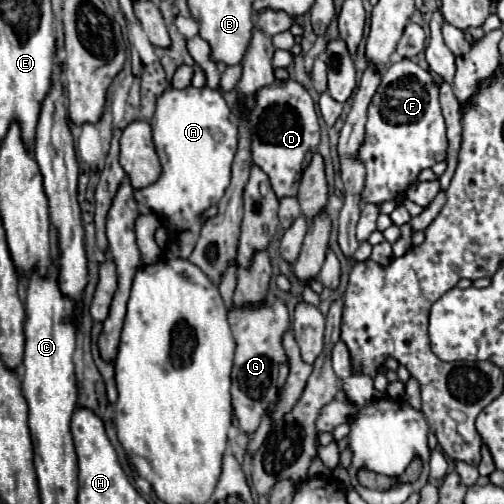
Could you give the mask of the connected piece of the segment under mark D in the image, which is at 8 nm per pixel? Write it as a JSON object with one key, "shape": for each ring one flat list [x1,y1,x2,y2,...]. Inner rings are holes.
{"shape":[[274,81,266,87,262,87,262,91,258,91,254,95,254,105,248,107,246,99,238,93,236,97,236,111,238,115,248,115,248,129,252,135,252,159,254,163,270,177,272,189,278,197,288,197,288,195,296,195,298,193,298,179,302,175,302,171,308,167,312,155,318,149,320,143,320,125,318,125,318,117,316,117,316,109,314,109,314,101,310,97,310,93,296,81]]}

